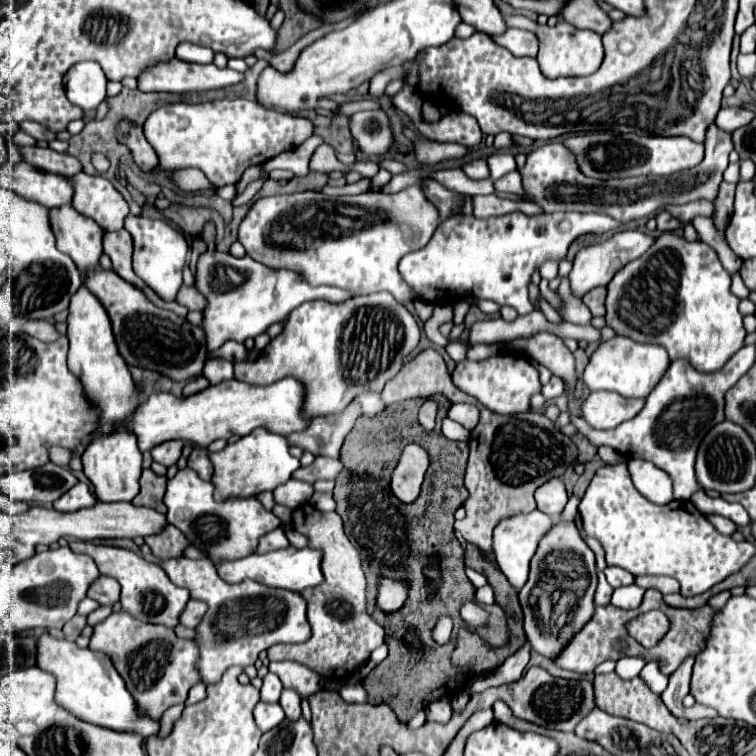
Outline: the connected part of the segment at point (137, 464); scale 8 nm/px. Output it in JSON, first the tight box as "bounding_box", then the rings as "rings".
{"bounding_box":[83,428,141,502],"rings":[[[125,428],[95,438],[83,454],[83,472],[95,486],[99,502],[131,502],[139,492],[141,476],[141,452],[137,448],[137,438]]]}

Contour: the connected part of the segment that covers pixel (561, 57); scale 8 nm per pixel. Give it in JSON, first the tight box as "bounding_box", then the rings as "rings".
{"bounding_box":[535,20,603,78],"rings":[[[559,20],[555,28],[549,26],[539,26],[535,24],[535,34],[541,36],[541,48],[537,54],[537,62],[543,74],[547,78],[561,78],[561,76],[589,76],[595,70],[599,70],[603,62],[603,44],[601,36],[591,30],[577,30],[575,26]]]}

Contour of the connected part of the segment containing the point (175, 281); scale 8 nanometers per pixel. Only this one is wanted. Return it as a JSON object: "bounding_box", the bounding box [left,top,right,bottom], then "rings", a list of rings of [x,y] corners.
{"bounding_box":[125,214,187,300],"rings":[[[129,214],[125,218],[125,230],[129,230],[129,234],[133,236],[133,270],[135,274],[147,282],[149,288],[153,288],[153,292],[161,298],[161,300],[173,300],[177,290],[183,284],[183,266],[187,262],[187,240],[185,234],[169,224],[165,224],[163,220],[153,220],[153,218],[145,218],[145,216],[133,216]]]}

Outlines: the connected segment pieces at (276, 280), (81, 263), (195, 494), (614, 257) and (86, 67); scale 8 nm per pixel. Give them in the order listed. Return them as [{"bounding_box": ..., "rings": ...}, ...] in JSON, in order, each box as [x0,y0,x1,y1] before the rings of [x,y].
[{"bounding_box":[195,248,349,352],"rings":[[[207,248],[207,252],[201,254],[197,262],[195,288],[207,300],[201,328],[205,330],[205,342],[209,346],[209,352],[215,352],[227,340],[245,342],[247,338],[255,338],[271,324],[285,320],[291,310],[301,306],[303,302],[319,298],[329,302],[341,302],[349,298],[345,290],[329,286],[311,286],[303,282],[295,272],[269,270],[267,266],[255,262],[249,256],[233,258],[229,252],[219,252],[215,248]]]},{"bounding_box":[49,206,103,274],"rings":[[[59,206],[57,210],[49,210],[49,224],[53,226],[53,234],[57,238],[57,248],[73,258],[73,262],[77,264],[81,274],[85,274],[91,266],[99,264],[99,256],[103,252],[103,248],[101,248],[103,230],[95,220],[81,216],[73,206]]]},{"bounding_box":[163,466,281,562],"rings":[[[189,466],[179,470],[175,478],[167,482],[163,502],[167,506],[167,520],[177,526],[189,538],[189,542],[203,550],[205,556],[213,562],[235,560],[253,554],[259,538],[281,524],[281,520],[273,512],[265,510],[257,498],[231,498],[217,502],[213,498],[213,484],[201,480]]]},{"bounding_box":[569,230,655,296],"rings":[[[623,230],[623,232],[615,232],[609,240],[605,242],[599,242],[599,244],[591,244],[591,246],[585,246],[577,252],[575,260],[573,260],[573,270],[569,274],[569,280],[571,280],[571,288],[573,288],[573,294],[575,296],[583,296],[585,292],[589,292],[591,288],[597,288],[597,286],[607,286],[609,280],[613,278],[615,272],[619,272],[627,262],[639,258],[641,254],[645,254],[645,250],[649,250],[649,246],[653,246],[655,238],[643,234],[643,232],[637,232],[637,230]]]},{"bounding_box":[63,62,107,112],"rings":[[[79,62],[71,66],[63,78],[63,84],[67,98],[85,112],[95,110],[107,96],[107,78],[97,62]]]}]

